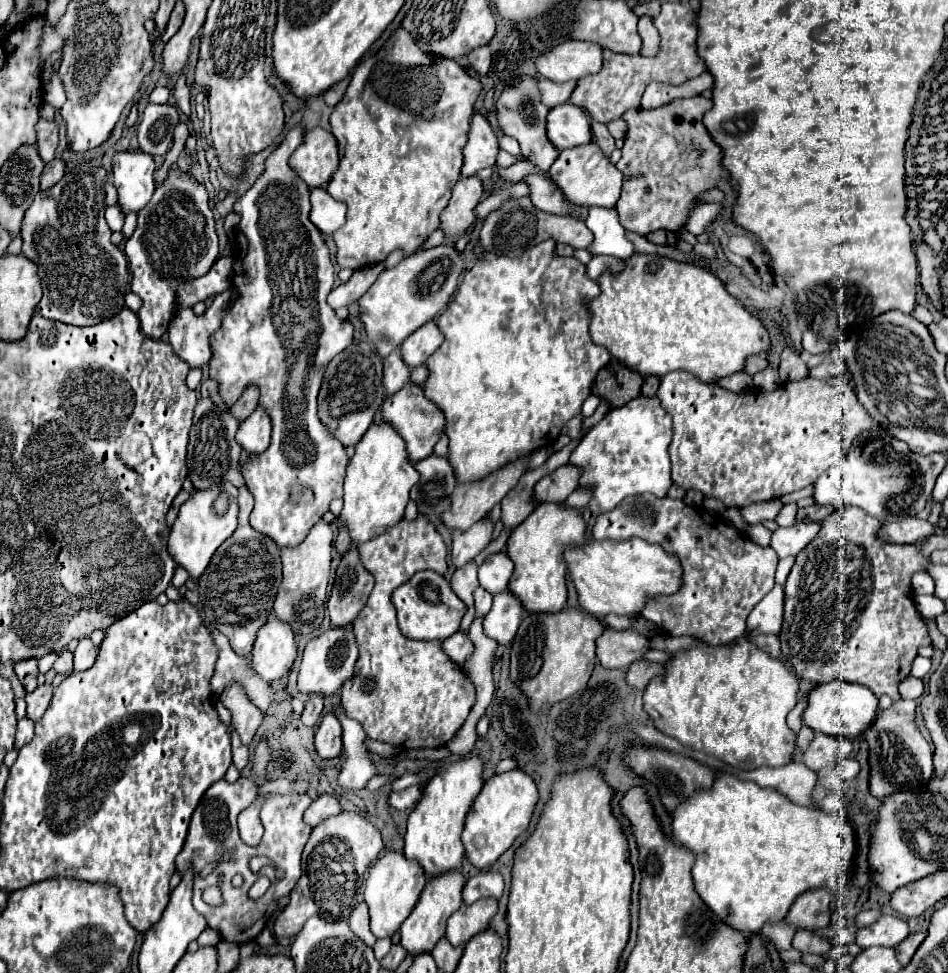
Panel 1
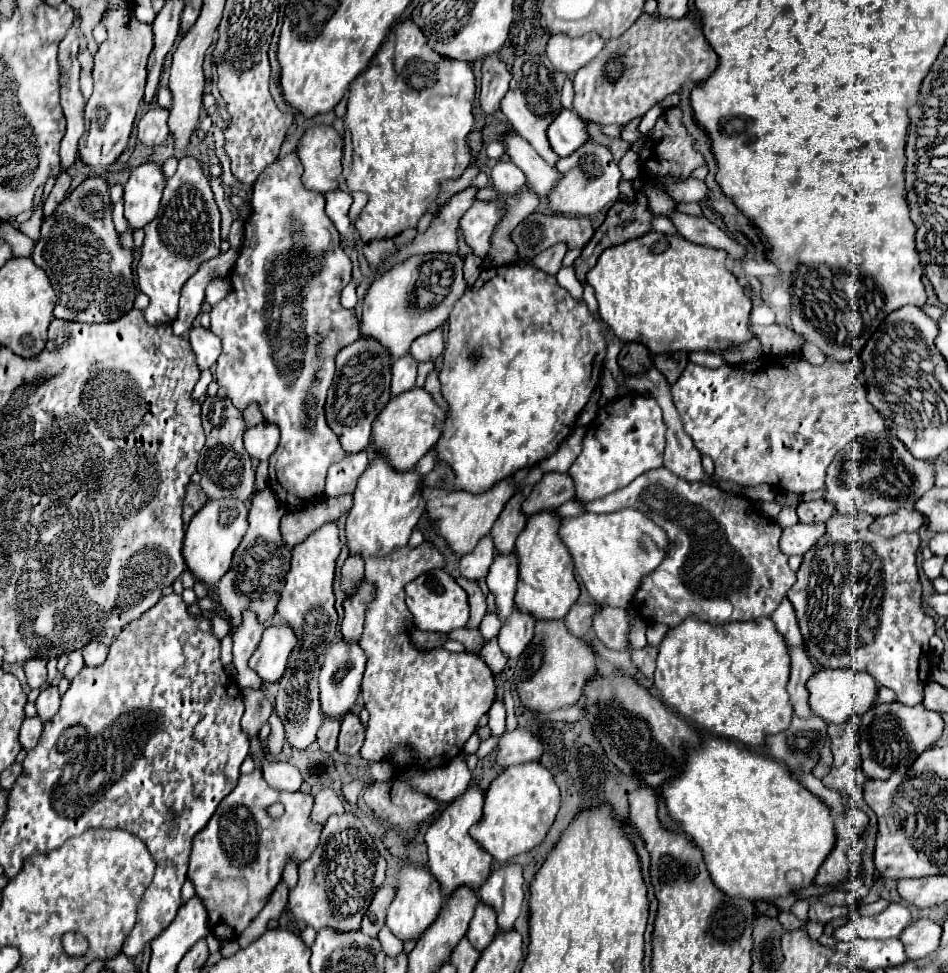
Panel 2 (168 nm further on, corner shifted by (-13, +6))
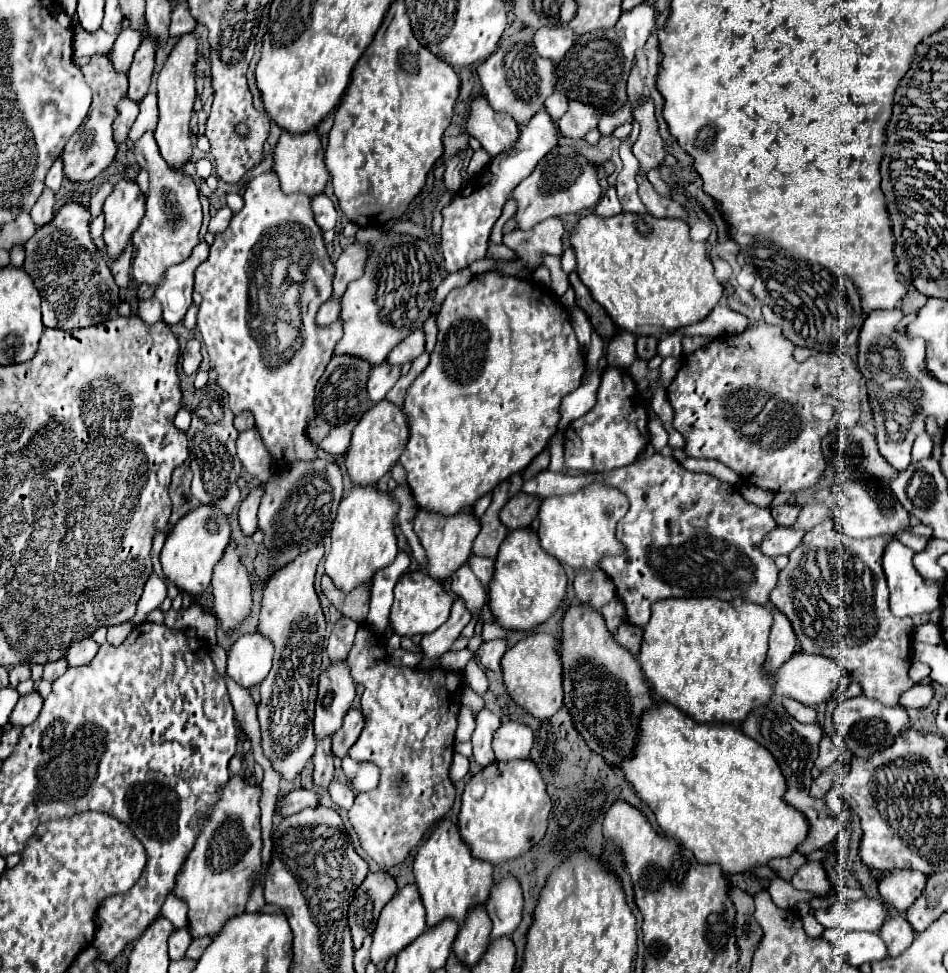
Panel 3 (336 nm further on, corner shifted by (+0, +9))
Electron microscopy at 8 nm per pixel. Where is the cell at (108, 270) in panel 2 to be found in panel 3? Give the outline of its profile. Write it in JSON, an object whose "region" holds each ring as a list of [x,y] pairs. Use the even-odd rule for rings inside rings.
{"region":[[[67,203],[65,207],[61,207],[61,211],[53,217],[51,223],[47,223],[45,227],[35,231],[35,235],[25,245],[23,269],[29,273],[29,277],[33,279],[35,287],[43,299],[41,309],[43,309],[43,325],[45,327],[71,331],[71,329],[81,329],[81,327],[89,327],[89,325],[99,325],[117,315],[119,287],[113,281],[111,269],[105,263],[103,253],[91,241],[89,209],[79,203]]]}

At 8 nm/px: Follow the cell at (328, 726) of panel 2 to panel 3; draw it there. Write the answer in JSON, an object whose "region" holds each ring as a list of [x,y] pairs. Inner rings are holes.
{"region":[[[319,739],[317,741],[317,751],[313,755],[313,783],[327,789],[329,783],[333,781],[333,751],[331,751],[331,739]]]}

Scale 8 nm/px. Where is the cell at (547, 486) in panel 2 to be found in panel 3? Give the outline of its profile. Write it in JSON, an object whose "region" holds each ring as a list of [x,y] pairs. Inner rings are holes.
{"region":[[[519,493],[513,499],[509,499],[509,503],[501,509],[501,521],[509,531],[525,529],[537,517],[537,509],[539,509],[537,497]]]}

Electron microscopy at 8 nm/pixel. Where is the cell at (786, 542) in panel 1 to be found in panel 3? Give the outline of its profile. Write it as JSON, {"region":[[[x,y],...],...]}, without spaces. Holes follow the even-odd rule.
{"region":[[[775,527],[761,543],[761,551],[767,557],[777,557],[777,555],[789,555],[803,539],[803,531],[791,529],[791,527]]]}

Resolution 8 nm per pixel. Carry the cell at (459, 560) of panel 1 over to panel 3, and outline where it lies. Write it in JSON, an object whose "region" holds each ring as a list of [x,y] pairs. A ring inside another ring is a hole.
{"region":[[[467,563],[453,575],[451,589],[459,599],[463,599],[467,611],[471,615],[477,615],[477,621],[483,621],[481,615],[483,615],[483,605],[487,603],[487,591],[483,583],[473,575]]]}

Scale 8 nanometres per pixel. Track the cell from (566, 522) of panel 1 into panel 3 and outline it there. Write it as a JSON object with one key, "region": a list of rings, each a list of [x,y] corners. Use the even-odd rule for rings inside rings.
{"region":[[[531,529],[511,531],[499,549],[495,573],[489,583],[489,609],[495,621],[505,629],[529,631],[555,613],[565,597],[565,589],[565,569],[557,559],[553,559],[553,555],[543,551],[537,533]]]}

